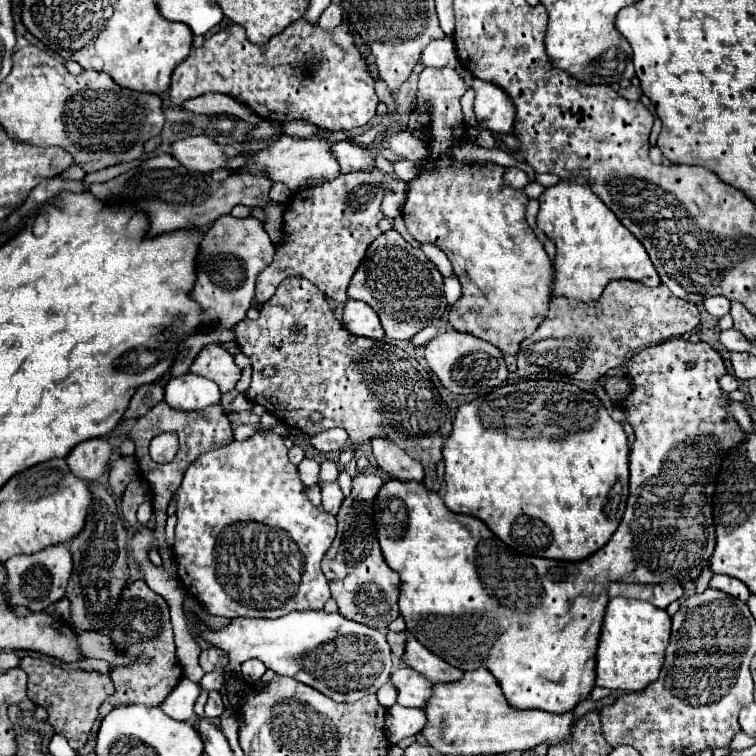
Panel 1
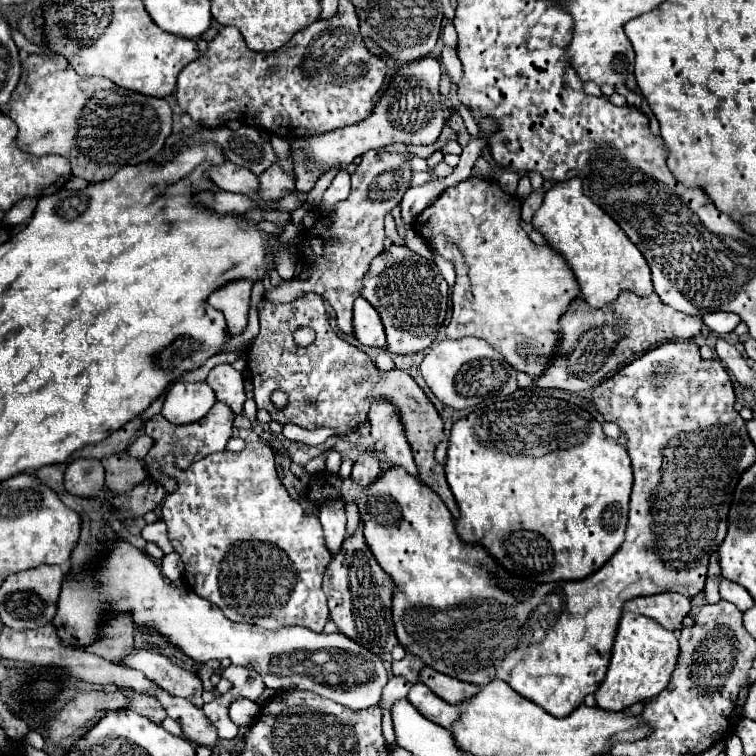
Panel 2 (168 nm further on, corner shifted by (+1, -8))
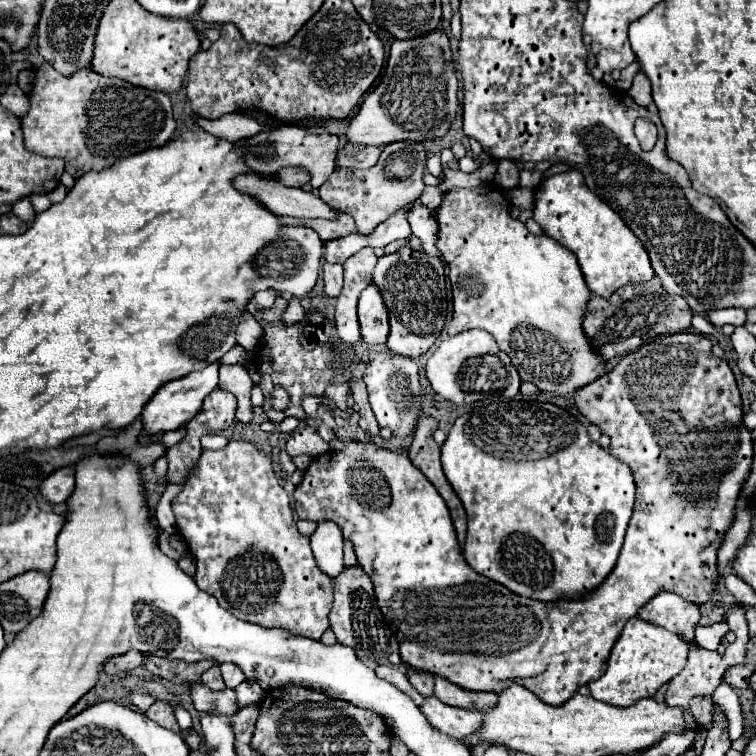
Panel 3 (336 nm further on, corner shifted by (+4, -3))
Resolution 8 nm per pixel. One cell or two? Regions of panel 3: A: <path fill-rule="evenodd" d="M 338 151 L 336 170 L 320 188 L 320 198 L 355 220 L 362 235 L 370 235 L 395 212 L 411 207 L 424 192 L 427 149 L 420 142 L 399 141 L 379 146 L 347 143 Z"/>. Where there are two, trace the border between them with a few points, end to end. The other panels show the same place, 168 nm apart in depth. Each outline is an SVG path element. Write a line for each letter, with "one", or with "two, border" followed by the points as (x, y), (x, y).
A: two, border (385, 145), (377, 161), (372, 166), (367, 168), (336, 167)

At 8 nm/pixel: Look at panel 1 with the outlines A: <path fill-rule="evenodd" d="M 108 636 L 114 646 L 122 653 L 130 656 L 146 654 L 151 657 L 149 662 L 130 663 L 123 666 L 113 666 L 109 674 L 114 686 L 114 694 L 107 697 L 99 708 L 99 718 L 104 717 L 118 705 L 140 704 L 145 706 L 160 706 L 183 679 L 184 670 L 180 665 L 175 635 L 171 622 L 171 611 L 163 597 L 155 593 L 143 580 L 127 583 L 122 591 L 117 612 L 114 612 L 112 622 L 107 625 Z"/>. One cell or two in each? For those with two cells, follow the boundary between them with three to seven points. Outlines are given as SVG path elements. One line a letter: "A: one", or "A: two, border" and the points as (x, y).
A: one

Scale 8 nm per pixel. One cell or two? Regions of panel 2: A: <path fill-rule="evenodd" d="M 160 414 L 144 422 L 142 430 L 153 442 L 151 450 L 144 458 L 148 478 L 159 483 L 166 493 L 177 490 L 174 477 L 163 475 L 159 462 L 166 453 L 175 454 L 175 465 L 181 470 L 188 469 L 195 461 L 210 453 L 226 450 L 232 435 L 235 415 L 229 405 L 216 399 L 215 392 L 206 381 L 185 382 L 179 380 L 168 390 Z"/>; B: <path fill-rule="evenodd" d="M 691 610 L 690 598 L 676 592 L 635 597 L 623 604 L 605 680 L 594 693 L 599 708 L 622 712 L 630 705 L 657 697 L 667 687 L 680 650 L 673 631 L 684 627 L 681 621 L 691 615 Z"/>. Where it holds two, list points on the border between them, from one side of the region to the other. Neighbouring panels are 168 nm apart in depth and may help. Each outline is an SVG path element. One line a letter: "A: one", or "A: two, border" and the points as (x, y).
A: two, border (217, 399), (204, 416), (192, 422), (177, 424), (159, 414)
B: two, border (624, 612), (637, 612), (644, 616), (649, 616), (663, 627), (669, 628), (672, 631)

